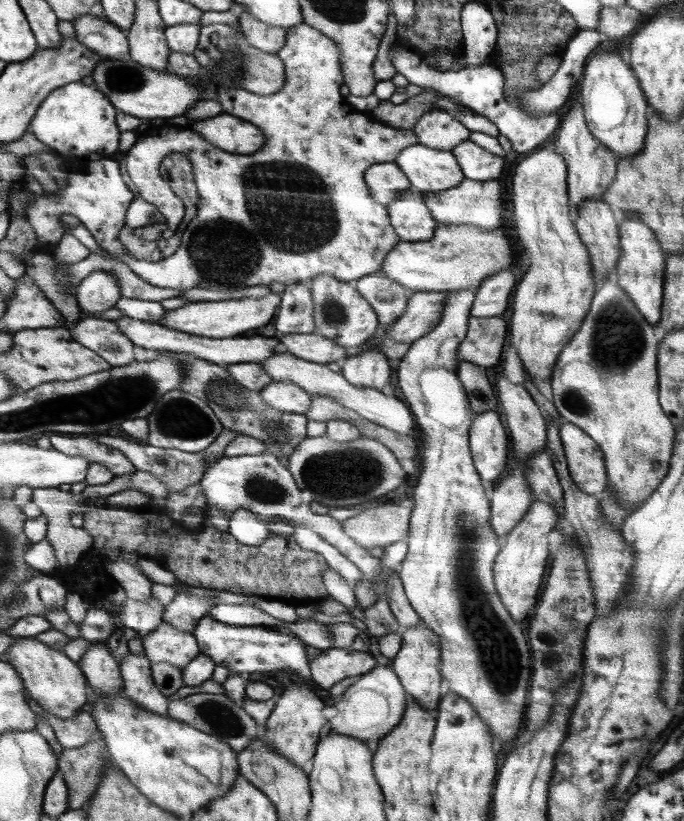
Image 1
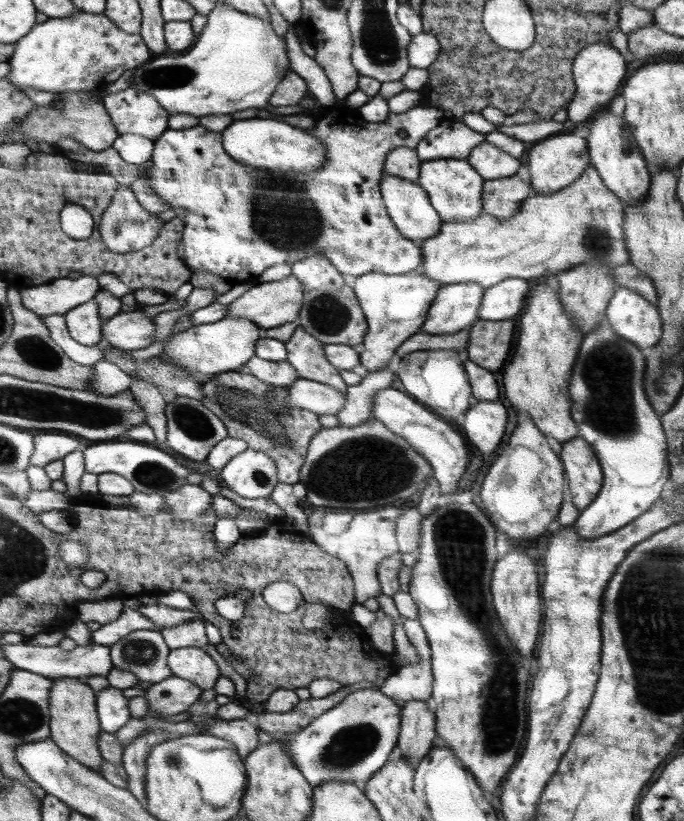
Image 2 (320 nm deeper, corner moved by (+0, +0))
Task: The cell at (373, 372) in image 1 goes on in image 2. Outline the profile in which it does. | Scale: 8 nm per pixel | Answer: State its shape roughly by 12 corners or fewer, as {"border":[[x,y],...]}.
{"border":[[370,272],[353,291],[367,320],[361,373],[421,332],[441,285]]}

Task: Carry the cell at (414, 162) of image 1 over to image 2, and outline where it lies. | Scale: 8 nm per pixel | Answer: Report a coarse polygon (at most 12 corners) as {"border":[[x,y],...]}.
{"border":[[467,159],[421,161],[416,183],[443,222],[483,213]]}

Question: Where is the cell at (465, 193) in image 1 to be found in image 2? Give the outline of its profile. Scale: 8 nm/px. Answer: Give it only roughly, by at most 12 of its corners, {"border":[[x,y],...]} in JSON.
{"border":[[516,174],[485,181],[483,212],[514,216],[530,196]]}

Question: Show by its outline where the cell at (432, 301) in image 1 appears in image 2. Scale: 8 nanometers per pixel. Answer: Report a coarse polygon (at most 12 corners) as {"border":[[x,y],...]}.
{"border":[[441,285],[421,332],[456,333],[479,319],[485,288]]}

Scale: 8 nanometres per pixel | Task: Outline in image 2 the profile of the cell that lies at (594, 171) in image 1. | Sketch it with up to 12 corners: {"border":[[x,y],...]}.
{"border":[[589,163],[514,216],[443,222],[415,271],[487,289],[629,262]]}

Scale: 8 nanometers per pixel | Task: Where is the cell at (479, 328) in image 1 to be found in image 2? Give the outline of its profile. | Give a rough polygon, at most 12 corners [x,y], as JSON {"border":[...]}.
{"border":[[515,319],[471,325],[469,360],[493,372],[512,350]]}

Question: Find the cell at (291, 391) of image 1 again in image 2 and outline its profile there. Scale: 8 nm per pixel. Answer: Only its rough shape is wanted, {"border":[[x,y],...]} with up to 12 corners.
{"border":[[300,377],[287,387],[293,407],[337,414],[346,395]]}

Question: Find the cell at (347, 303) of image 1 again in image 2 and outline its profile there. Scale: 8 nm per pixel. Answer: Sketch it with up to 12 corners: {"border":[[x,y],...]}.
{"border":[[322,255],[291,264],[299,327],[324,344],[362,344],[367,320]]}

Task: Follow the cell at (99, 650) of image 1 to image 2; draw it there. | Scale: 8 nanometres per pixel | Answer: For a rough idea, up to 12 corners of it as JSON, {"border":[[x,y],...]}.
{"border":[[108,686],[99,694],[102,732],[132,719],[130,693]]}

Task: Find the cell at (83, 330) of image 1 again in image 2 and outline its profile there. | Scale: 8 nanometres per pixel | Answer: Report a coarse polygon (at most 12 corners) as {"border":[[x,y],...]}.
{"border":[[139,307],[104,322],[102,338],[122,350],[154,343],[155,317]]}

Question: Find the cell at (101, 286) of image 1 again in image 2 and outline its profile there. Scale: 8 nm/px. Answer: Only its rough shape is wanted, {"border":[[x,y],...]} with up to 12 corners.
{"border":[[100,296],[65,312],[70,337],[84,346],[99,343]]}

